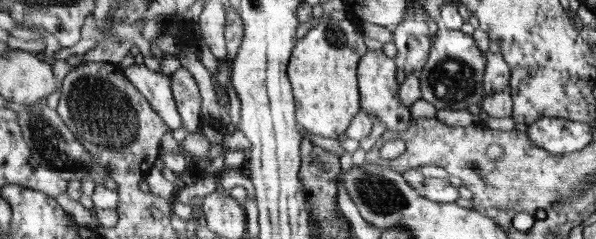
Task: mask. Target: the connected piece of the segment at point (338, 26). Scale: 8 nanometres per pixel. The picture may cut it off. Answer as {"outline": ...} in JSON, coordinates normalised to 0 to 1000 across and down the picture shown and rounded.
{"outline":[[[552,71],[540,79],[505,163],[500,163],[483,272],[483,322],[492,360],[493,423],[498,431],[498,506],[515,556],[544,577],[565,582],[576,561],[606,452],[606,377],[601,368],[601,268],[617,213],[609,180],[604,113],[589,96],[589,75],[562,88]]]}

